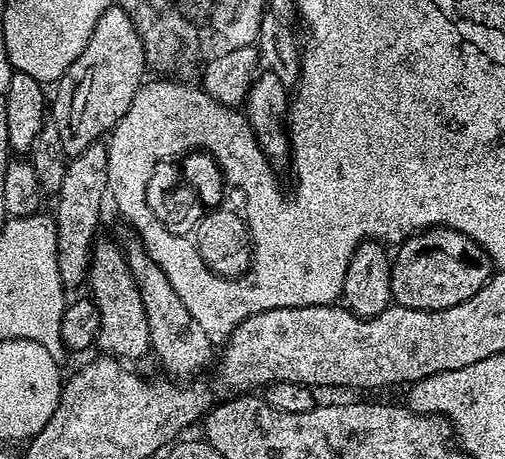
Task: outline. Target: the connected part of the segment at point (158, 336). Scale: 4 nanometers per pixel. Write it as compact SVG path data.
M141 243L126 244L124 248L126 261L130 267L130 273L134 275L136 286L142 295L144 302L144 314L148 318L148 334L150 335L150 346L153 355L158 355L162 359L162 368L167 377L179 378L178 376L190 376L186 378L194 378L198 371L205 366L206 363L213 361L216 352L213 352L212 342L208 338L208 334L204 334L203 328L199 326L192 318L192 314L188 314L188 306L184 306L184 302L180 302L180 294L176 294L176 290L172 288L172 282L168 282L168 274L164 274L162 267L158 265L146 253L145 247Z

